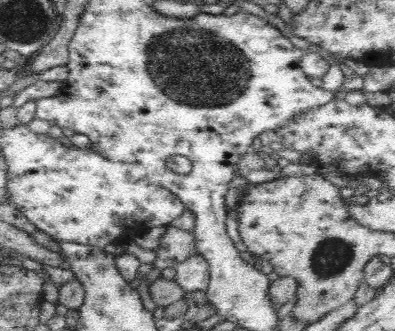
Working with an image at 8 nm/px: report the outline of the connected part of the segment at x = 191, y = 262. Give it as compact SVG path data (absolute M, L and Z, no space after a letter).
M201 255L190 256L173 266L175 281L184 289L184 292L205 291L210 280L208 261Z

